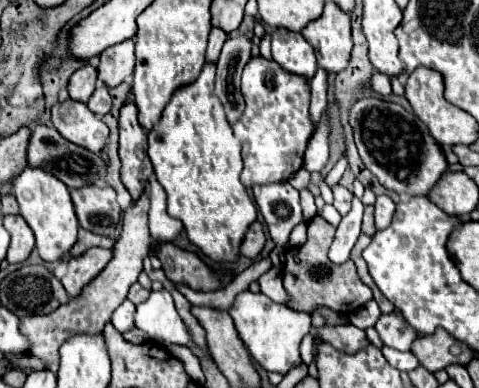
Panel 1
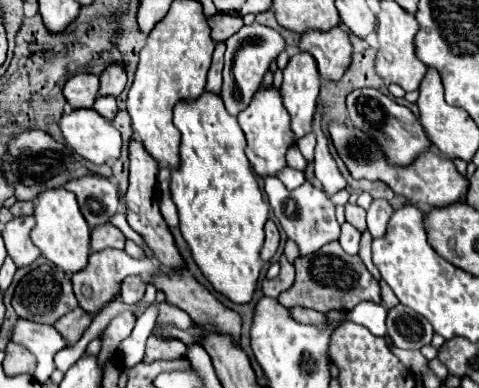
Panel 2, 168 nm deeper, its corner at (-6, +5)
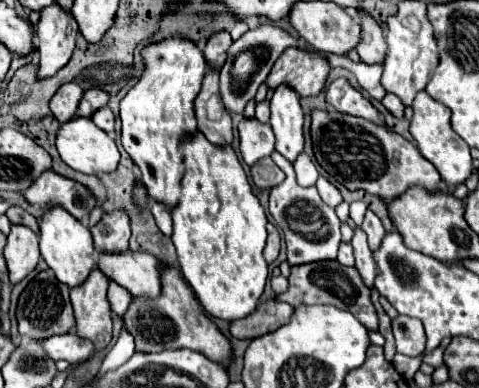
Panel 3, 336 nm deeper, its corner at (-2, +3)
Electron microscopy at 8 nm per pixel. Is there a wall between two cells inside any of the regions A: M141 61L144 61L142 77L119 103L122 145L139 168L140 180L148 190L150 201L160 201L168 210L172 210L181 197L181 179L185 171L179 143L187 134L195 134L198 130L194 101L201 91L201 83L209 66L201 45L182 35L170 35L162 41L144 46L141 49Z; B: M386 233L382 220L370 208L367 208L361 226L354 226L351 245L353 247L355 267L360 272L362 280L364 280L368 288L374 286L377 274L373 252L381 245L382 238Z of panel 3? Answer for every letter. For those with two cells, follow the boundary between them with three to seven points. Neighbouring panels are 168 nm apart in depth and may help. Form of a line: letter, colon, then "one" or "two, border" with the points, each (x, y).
A: one
B: two, border (361, 226), (366, 236), (367, 244), (373, 251)

